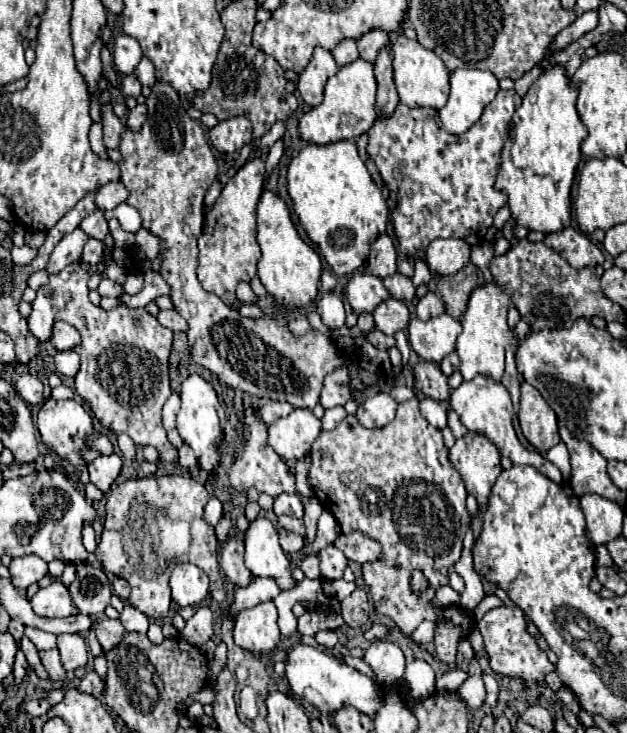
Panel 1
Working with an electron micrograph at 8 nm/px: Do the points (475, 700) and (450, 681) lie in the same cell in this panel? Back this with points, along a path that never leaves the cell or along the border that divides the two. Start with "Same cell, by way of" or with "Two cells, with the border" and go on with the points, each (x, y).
Two cells, with the border (456, 692), (460, 688), (460, 685), (462, 685), (462, 683), (466, 681), (466, 677), (468, 677), (468, 672)

